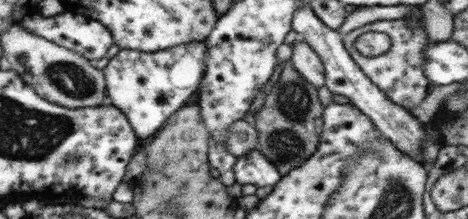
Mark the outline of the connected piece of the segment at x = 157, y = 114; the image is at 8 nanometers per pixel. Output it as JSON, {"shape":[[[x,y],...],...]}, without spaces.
{"shape":[[[205,40],[172,46],[158,52],[121,49],[103,68],[109,103],[127,115],[139,139],[147,139],[196,94],[206,70],[206,56]]]}

